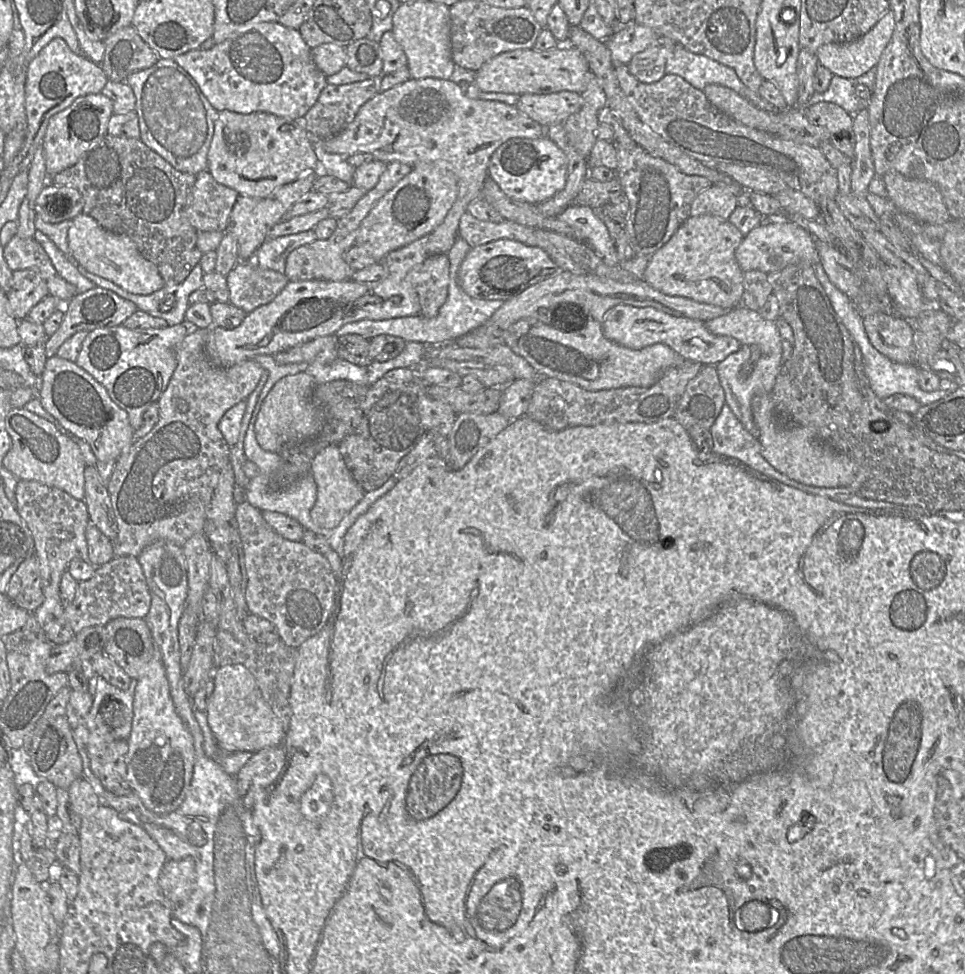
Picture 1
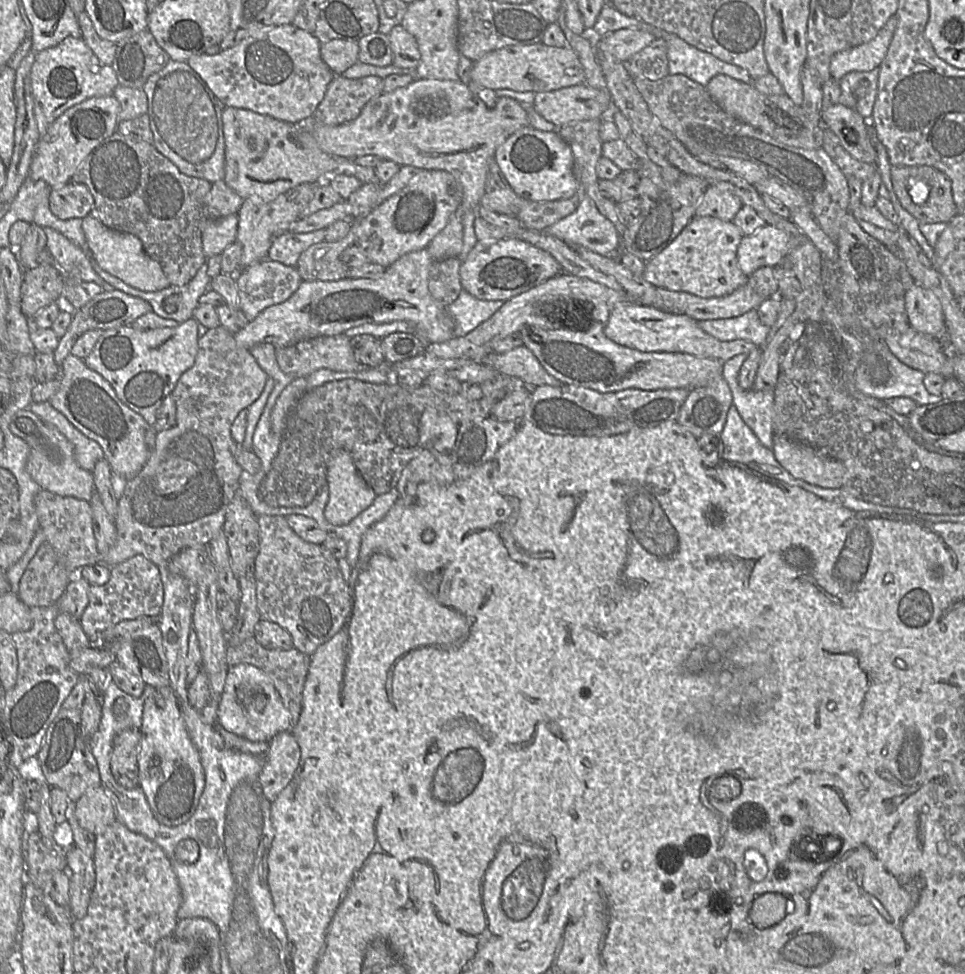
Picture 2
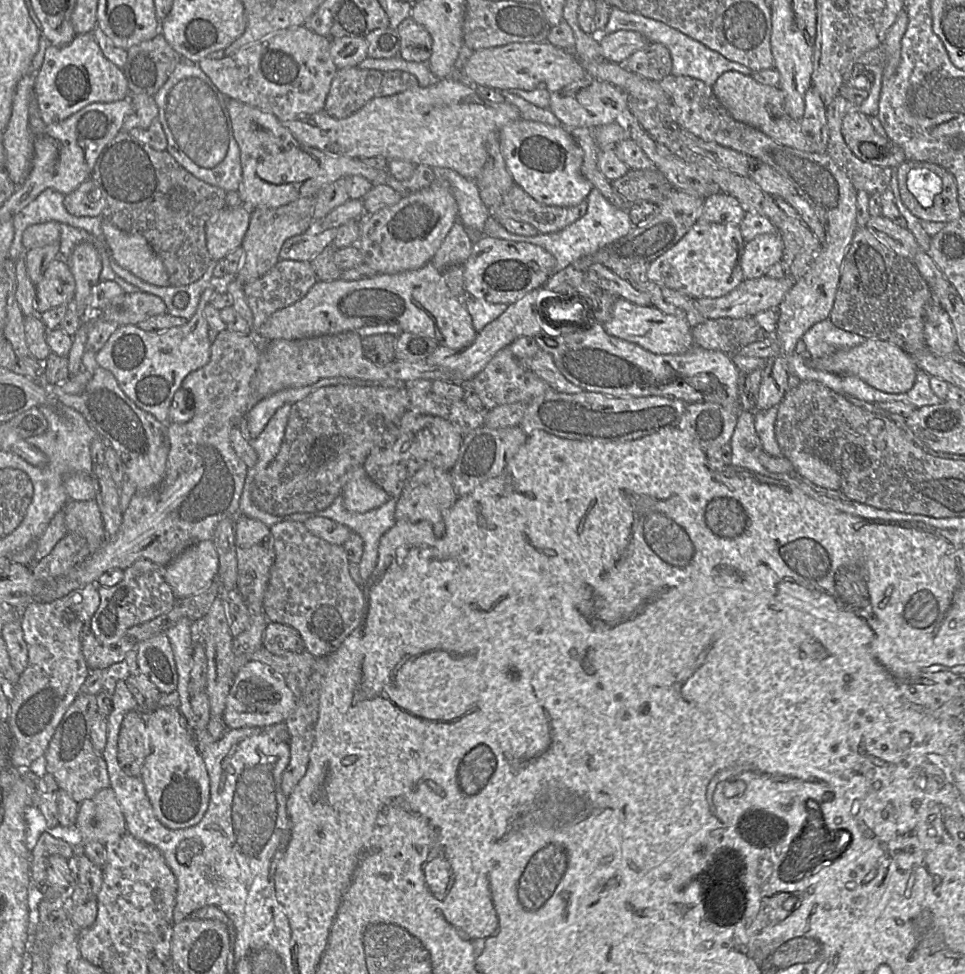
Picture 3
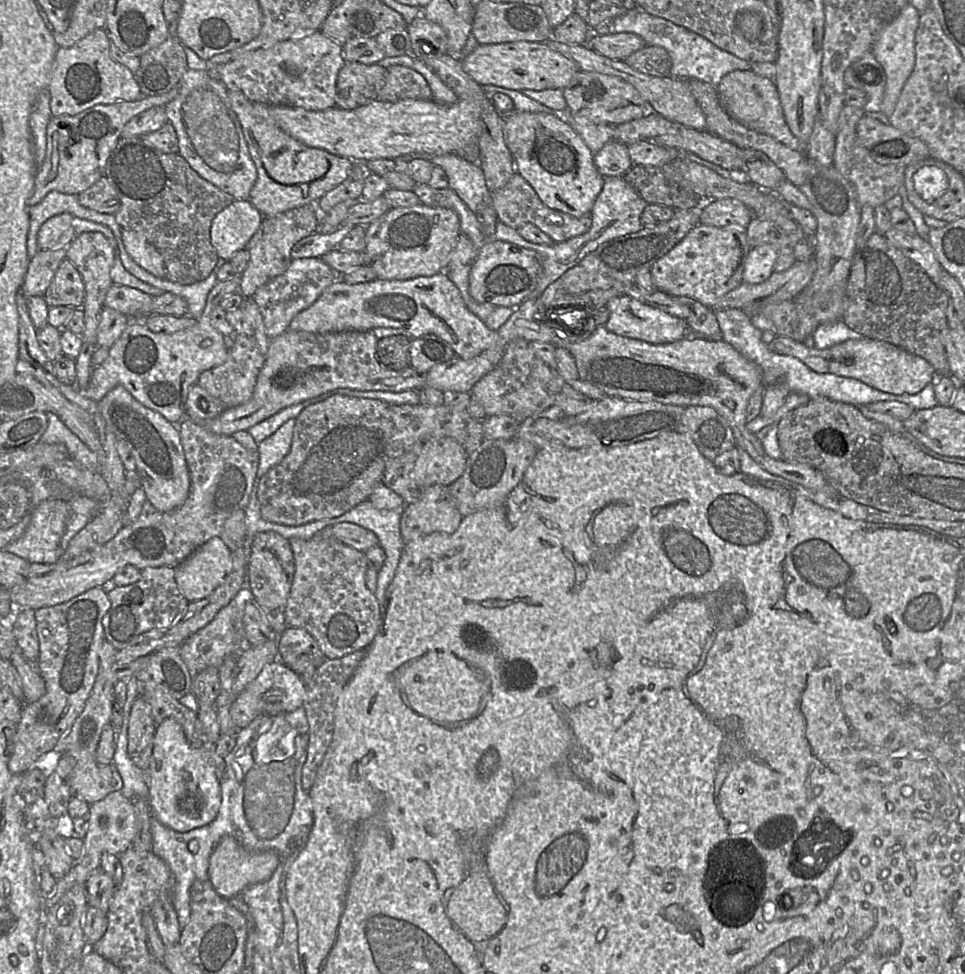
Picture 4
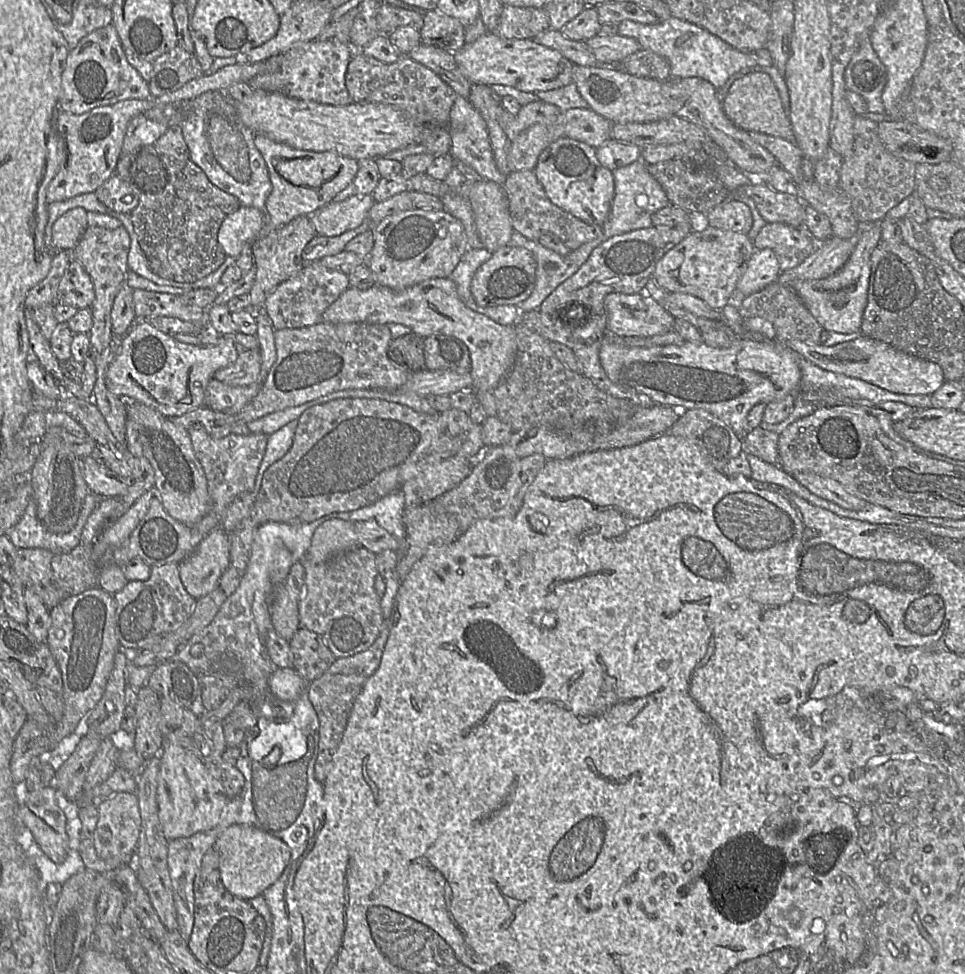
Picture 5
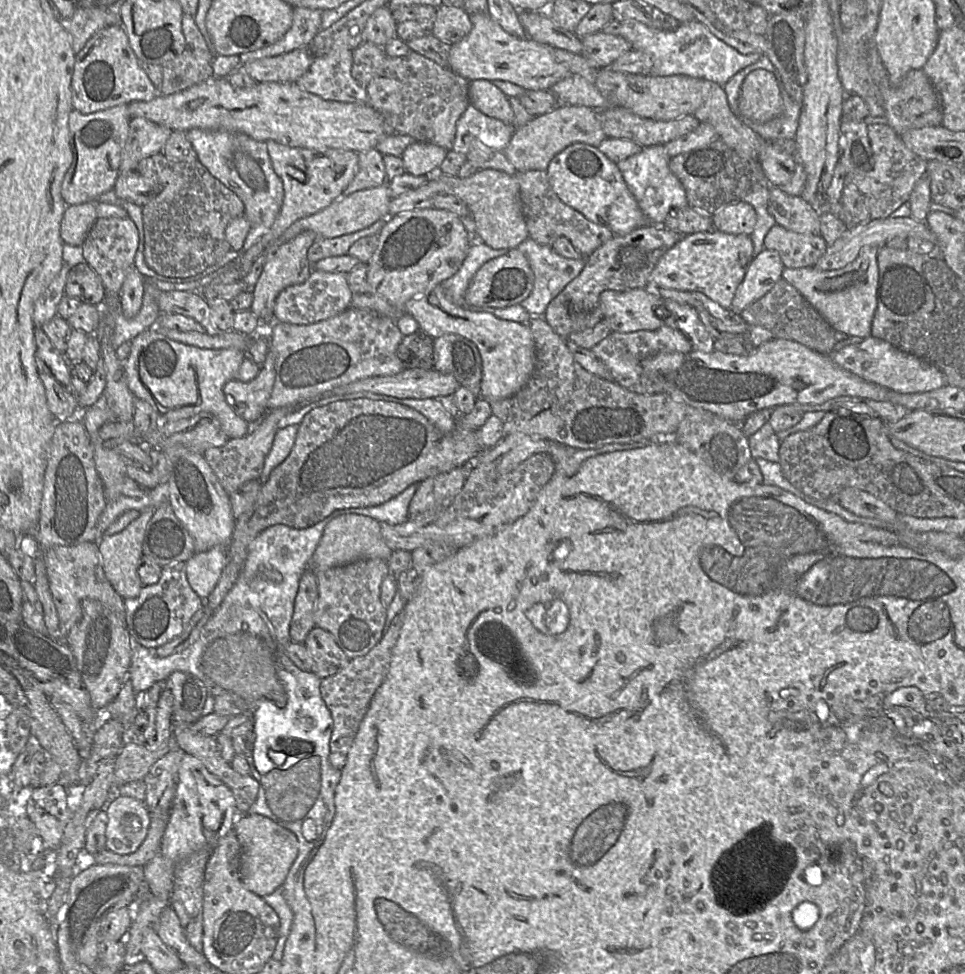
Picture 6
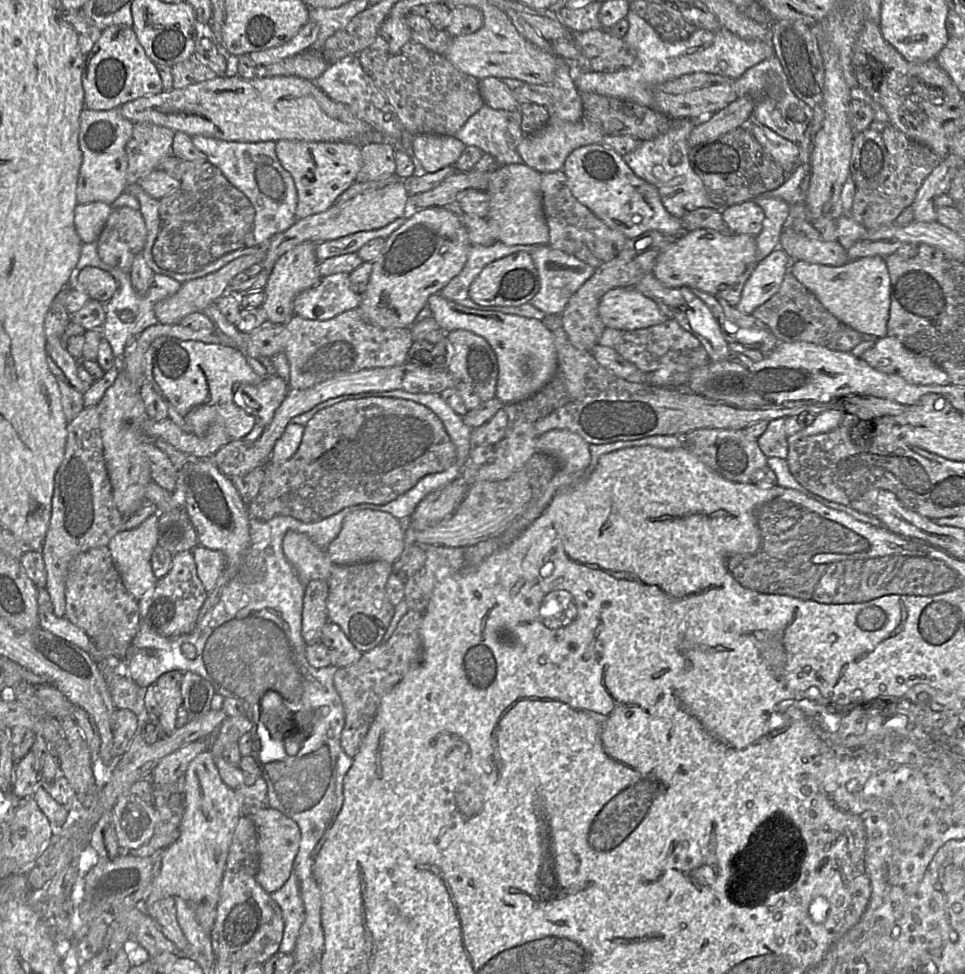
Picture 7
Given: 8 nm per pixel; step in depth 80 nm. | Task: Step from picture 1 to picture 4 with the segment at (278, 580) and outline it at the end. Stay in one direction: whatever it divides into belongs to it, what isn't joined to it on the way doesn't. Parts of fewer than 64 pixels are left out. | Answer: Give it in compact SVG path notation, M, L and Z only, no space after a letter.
M325 527L322 532L310 539L289 538L295 561L295 574L285 610L288 627L306 630L317 641L326 658L340 658L358 650L366 649L377 635L382 622L382 607L366 584L366 574L370 567L364 551L341 543L331 537L331 530Z

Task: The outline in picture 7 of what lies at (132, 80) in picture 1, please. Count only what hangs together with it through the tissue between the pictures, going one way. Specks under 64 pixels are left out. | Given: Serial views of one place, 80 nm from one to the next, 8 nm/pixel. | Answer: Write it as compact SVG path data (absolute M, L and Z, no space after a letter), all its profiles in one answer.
M191 136L193 145L207 157L207 162L217 167L235 188L241 191L255 209L254 224L245 242L246 247L261 245L273 236L285 232L295 222L297 190L291 174L280 164L274 141L238 142L206 137Z

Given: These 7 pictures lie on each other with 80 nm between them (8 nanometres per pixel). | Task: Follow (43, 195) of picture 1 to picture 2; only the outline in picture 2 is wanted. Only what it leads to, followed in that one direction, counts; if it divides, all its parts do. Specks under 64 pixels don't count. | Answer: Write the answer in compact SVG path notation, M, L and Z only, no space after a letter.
M70 182L61 188L51 190L49 208L62 220L80 218L90 215L94 199L87 186Z

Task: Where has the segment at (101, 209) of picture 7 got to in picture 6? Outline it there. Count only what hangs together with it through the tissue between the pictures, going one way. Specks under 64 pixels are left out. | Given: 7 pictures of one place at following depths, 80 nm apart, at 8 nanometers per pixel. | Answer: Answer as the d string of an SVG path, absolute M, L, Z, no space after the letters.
M88 202L68 206L61 222L60 236L64 245L81 246L97 216L97 204Z

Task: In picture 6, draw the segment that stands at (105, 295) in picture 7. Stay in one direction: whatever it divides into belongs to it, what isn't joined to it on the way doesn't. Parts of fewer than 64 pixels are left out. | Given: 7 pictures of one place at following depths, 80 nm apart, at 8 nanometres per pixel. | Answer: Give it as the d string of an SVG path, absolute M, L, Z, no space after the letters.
M86 263L72 267L67 275L65 296L78 299L82 304L101 306L105 291L98 274Z

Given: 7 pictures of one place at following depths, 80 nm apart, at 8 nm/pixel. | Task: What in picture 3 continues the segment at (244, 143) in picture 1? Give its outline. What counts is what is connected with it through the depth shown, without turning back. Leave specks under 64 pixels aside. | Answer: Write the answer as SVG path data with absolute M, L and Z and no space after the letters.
M230 98L228 112L242 167L242 181L237 193L249 209L276 208L301 197L315 197L327 184L364 171L364 163L360 159L331 156L300 143L271 113Z

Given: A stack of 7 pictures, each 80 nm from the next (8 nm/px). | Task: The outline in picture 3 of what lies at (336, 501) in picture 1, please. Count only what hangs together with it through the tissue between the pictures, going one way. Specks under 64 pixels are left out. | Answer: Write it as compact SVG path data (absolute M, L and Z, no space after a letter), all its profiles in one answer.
M362 466L353 469L340 495L345 508L364 513L386 503L391 497L374 483Z

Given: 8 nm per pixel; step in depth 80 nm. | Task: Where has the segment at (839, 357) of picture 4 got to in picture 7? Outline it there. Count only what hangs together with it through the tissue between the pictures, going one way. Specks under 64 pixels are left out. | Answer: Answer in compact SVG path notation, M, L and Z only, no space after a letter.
M889 336L878 338L860 358L878 371L898 374L910 384L949 384L946 372L928 357L909 350L900 341Z

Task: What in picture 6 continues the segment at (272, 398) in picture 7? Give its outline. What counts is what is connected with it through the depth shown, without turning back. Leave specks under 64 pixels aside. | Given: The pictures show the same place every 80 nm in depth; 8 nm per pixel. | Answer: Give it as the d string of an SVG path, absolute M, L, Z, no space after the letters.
M269 348L254 380L250 382L231 380L223 387L227 402L235 413L247 422L256 421L268 412L267 403L275 381L275 363L275 354Z

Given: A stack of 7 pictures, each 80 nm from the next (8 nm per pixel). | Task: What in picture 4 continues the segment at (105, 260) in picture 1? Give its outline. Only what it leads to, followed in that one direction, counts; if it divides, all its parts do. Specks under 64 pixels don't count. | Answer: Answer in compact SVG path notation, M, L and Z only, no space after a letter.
M121 229L121 242L125 251L141 268L158 278L166 279L161 256L146 243L141 233Z

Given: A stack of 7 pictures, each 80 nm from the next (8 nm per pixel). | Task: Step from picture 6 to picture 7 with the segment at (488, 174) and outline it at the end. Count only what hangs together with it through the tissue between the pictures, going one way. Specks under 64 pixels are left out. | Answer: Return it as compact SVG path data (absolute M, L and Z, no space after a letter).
M523 163L501 166L496 174L498 175L492 183L489 210L485 217L492 236L505 246L548 245L549 228L543 212L542 174Z

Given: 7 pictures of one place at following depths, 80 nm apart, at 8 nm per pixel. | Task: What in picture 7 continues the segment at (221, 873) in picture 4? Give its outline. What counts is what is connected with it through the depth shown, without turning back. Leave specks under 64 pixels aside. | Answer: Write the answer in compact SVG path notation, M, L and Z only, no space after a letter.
M275 809L258 810L250 818L255 824L258 837L259 866L256 880L271 895L279 891L293 873L294 860L299 852L301 831L295 821Z

